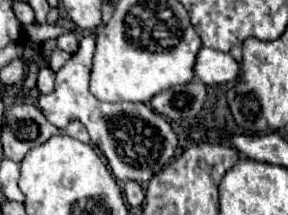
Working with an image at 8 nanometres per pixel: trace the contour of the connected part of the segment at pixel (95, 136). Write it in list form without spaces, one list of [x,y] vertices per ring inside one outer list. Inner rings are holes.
[[[85,35],[79,41],[79,49],[71,59],[57,71],[55,89],[49,95],[39,97],[39,107],[45,117],[59,129],[65,129],[71,121],[81,121],[89,135],[91,143],[105,155],[115,179],[119,181],[137,181],[149,183],[155,173],[159,173],[177,149],[177,135],[171,125],[145,103],[103,103],[89,91],[89,71],[95,51],[95,37]]]

